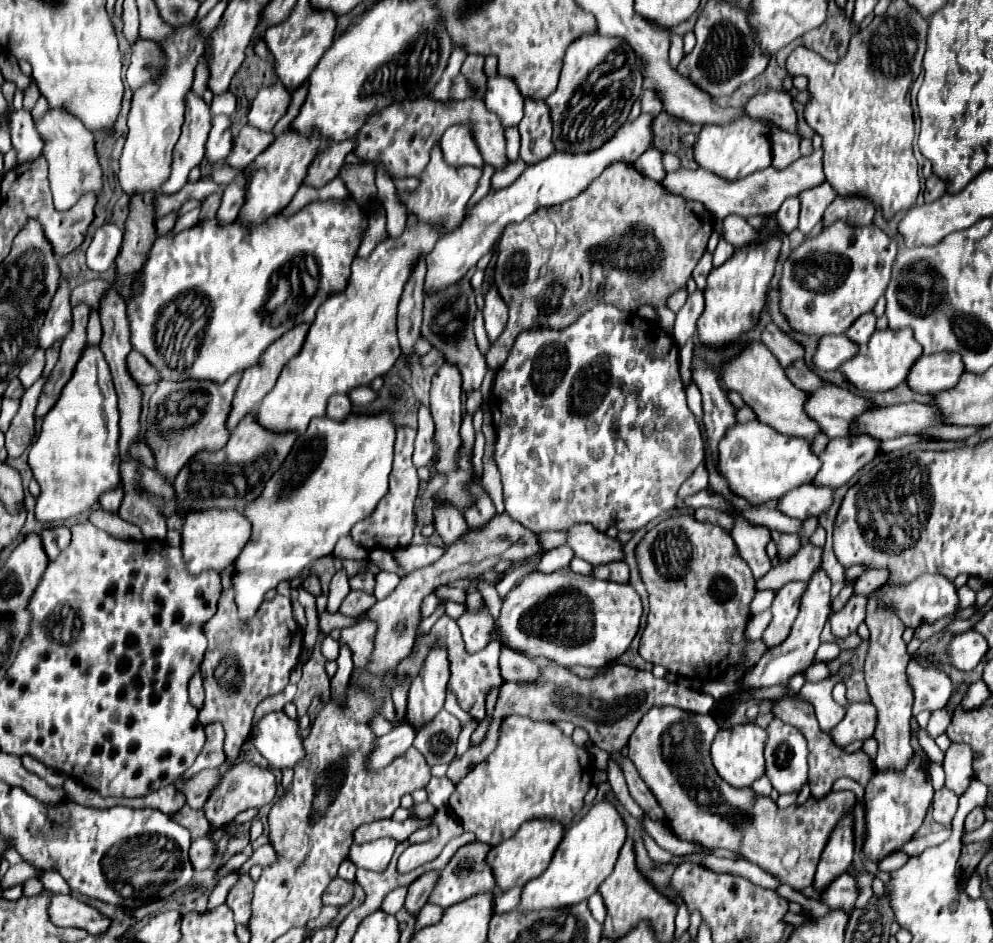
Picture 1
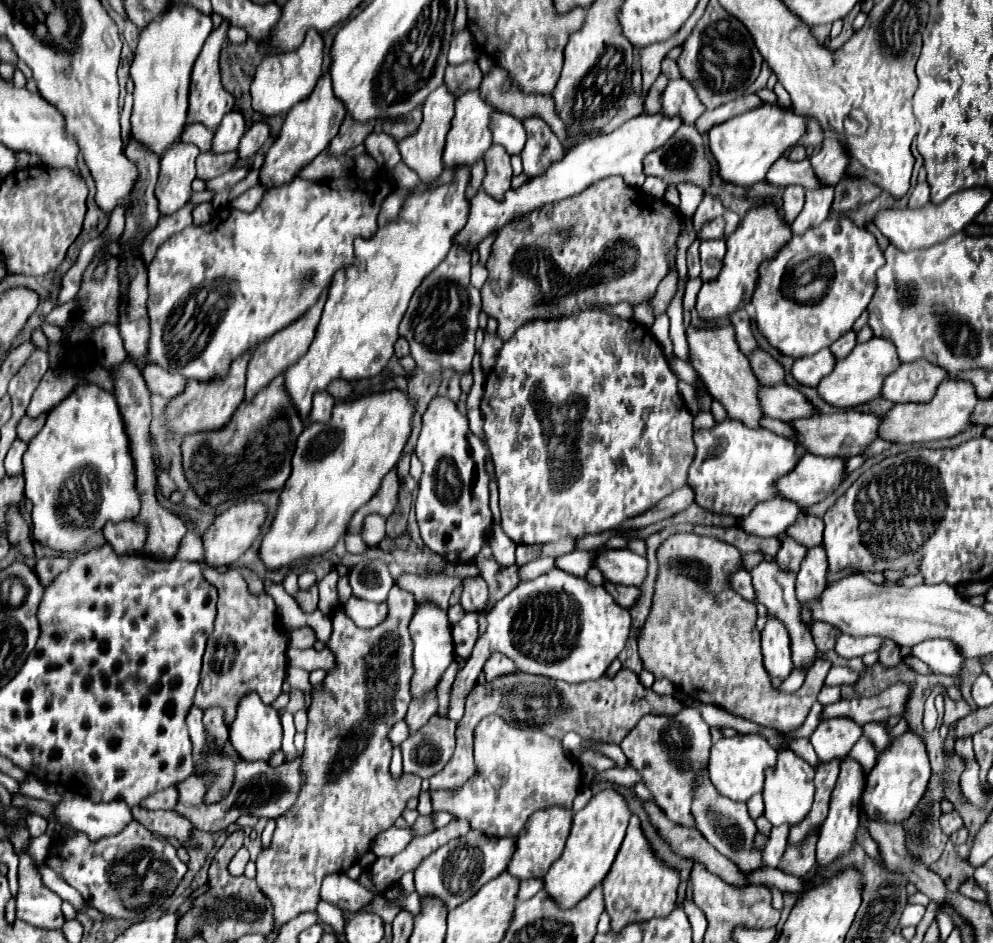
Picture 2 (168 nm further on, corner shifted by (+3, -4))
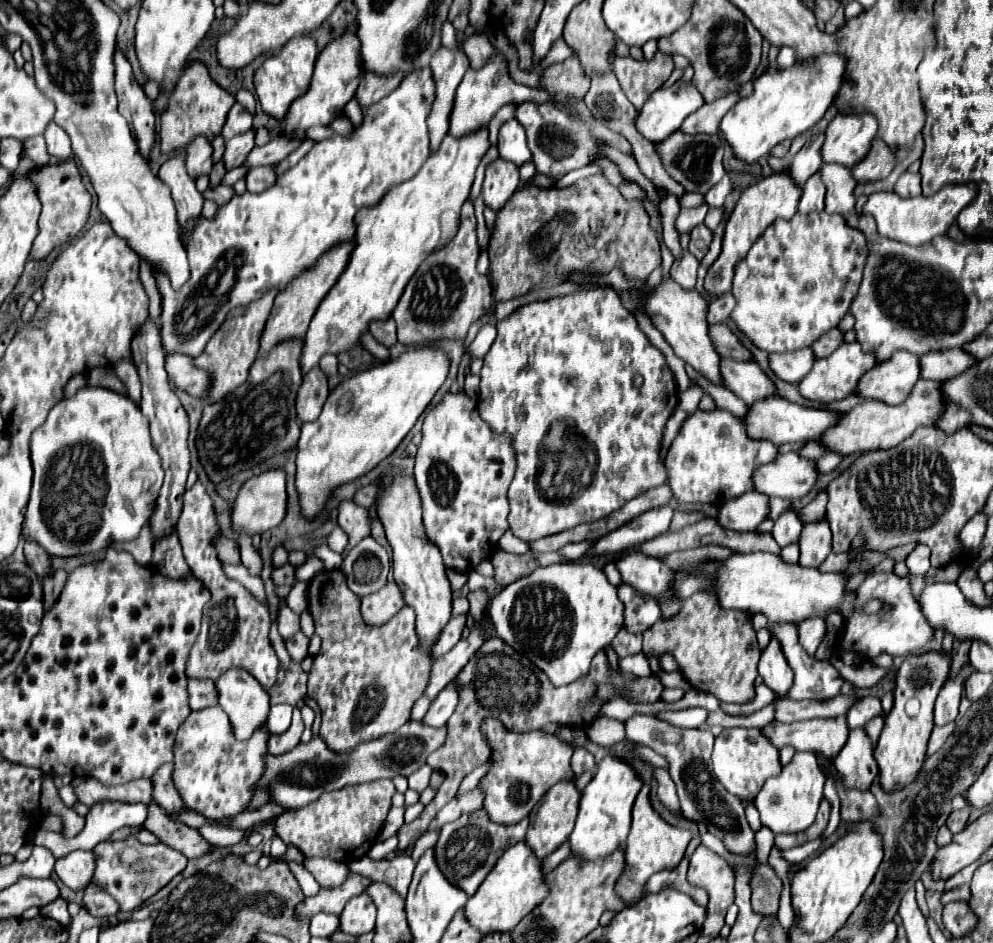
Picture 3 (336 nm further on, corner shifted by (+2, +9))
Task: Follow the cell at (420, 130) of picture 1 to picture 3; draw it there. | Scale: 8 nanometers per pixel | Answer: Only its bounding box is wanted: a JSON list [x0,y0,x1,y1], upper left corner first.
[481,159,521,211]

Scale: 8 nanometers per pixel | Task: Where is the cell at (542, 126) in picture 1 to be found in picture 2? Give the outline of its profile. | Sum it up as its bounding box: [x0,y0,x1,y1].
[520,116,564,178]

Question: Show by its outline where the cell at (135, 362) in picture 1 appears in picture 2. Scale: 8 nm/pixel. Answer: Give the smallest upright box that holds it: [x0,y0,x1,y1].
[142,364,186,400]

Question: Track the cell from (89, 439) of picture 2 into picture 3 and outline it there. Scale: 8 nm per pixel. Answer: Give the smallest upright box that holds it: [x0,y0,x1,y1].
[23,387,163,557]

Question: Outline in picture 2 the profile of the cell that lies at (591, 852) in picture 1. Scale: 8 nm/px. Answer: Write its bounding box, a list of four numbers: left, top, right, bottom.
[542,790,630,910]

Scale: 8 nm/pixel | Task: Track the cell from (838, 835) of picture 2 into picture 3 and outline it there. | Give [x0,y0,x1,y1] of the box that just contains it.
[833,729,877,791]

